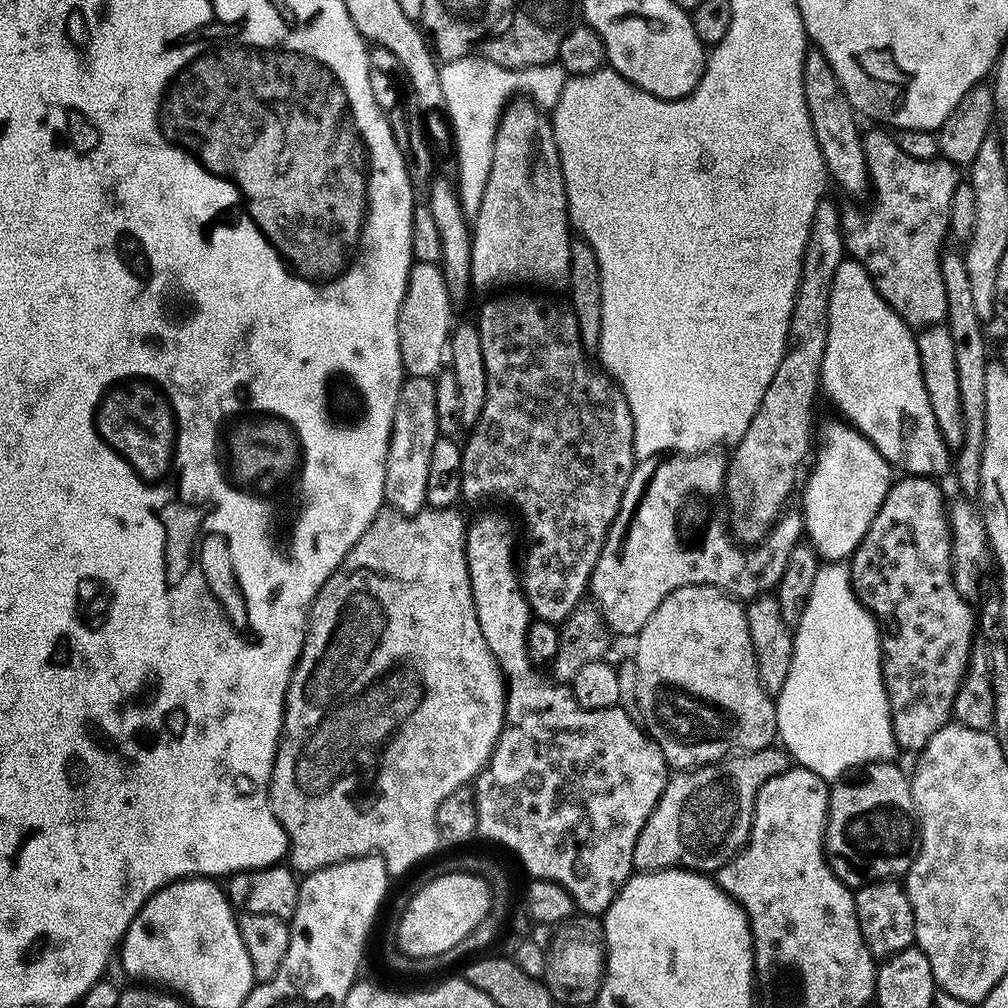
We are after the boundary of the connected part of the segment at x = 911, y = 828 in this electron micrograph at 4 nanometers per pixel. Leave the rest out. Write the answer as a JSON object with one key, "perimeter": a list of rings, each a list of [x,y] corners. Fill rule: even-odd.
{"perimeter":[[[896,762],[865,764],[831,785],[828,819],[824,821],[824,855],[844,885],[855,890],[876,880],[903,877],[916,861],[917,851],[912,782]]]}

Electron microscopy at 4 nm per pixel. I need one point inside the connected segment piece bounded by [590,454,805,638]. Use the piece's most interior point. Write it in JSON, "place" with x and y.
{"place":[663,538]}

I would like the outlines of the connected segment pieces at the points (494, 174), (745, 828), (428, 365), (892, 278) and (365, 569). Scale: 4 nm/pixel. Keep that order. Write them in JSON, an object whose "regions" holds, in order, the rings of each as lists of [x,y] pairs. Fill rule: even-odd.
{"regions":[[[[516,98],[504,108],[500,124],[497,126],[497,134],[493,144],[493,160],[488,167],[488,181],[486,190],[482,194],[482,202],[478,214],[474,218],[472,228],[472,283],[477,289],[492,288],[488,290],[504,290],[509,286],[536,286],[532,284],[560,284],[568,279],[568,267],[570,266],[570,246],[573,237],[570,233],[570,221],[568,218],[568,199],[566,198],[566,186],[564,175],[560,165],[560,155],[556,149],[556,138],[552,134],[551,119],[542,111],[541,107],[531,98]]],[[[769,746],[757,752],[733,755],[723,763],[677,771],[669,779],[662,798],[658,798],[646,826],[642,826],[638,842],[634,842],[633,869],[642,873],[683,868],[689,872],[715,874],[747,845],[758,790],[789,766],[788,753]],[[728,799],[736,800],[736,812],[724,812],[724,800]]],[[[413,263],[398,314],[398,346],[408,376],[432,378],[441,371],[440,363],[445,363],[448,337],[454,327],[452,308],[454,302],[446,290],[446,278],[439,264]]],[[[880,126],[863,133],[864,157],[868,167],[871,191],[876,191],[876,201],[865,216],[847,217],[844,232],[844,246],[847,255],[857,260],[870,274],[878,294],[902,317],[913,330],[928,327],[929,324],[944,324],[948,319],[946,310],[946,282],[942,282],[940,257],[945,251],[944,239],[950,233],[950,198],[958,183],[957,165],[949,160],[937,158],[919,161],[899,148],[891,131]]],[[[427,506],[412,516],[395,510],[381,511],[314,598],[308,612],[304,645],[284,695],[284,724],[280,727],[280,745],[276,747],[276,761],[268,787],[274,814],[288,835],[287,863],[297,873],[316,872],[326,866],[375,854],[383,860],[389,877],[402,875],[407,868],[426,859],[436,847],[441,847],[436,825],[438,806],[442,806],[442,801],[454,794],[454,790],[471,785],[496,749],[500,731],[504,729],[506,676],[493,658],[490,646],[486,646],[486,638],[482,638],[482,626],[478,626],[464,549],[466,523],[456,511],[455,507]]]]}

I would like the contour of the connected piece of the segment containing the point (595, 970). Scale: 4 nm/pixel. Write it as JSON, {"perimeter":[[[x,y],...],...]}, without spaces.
{"perimeter":[[[587,914],[573,915],[553,931],[546,953],[543,982],[557,1005],[591,1005],[600,993],[606,971],[603,923],[597,917]]]}

